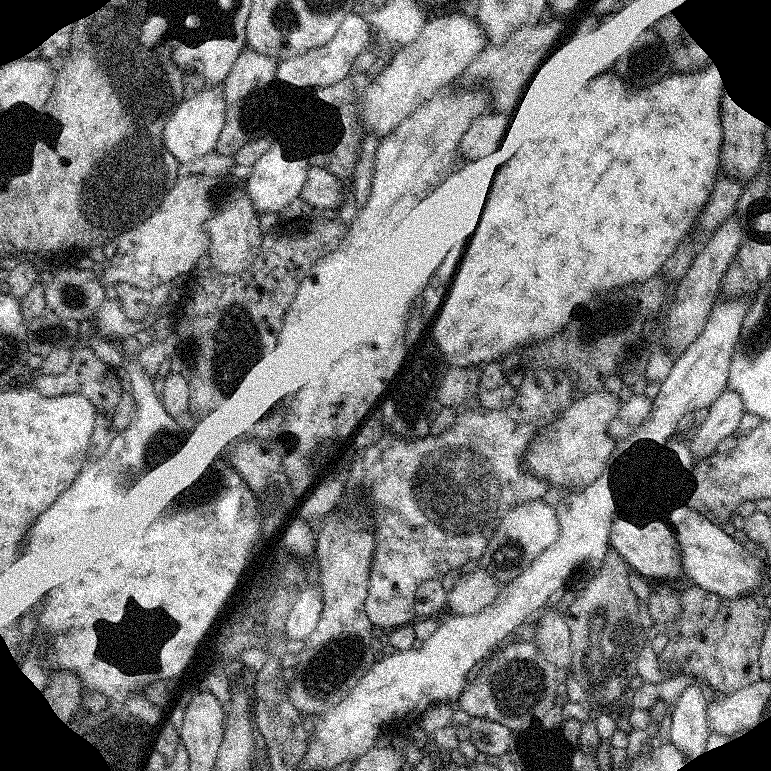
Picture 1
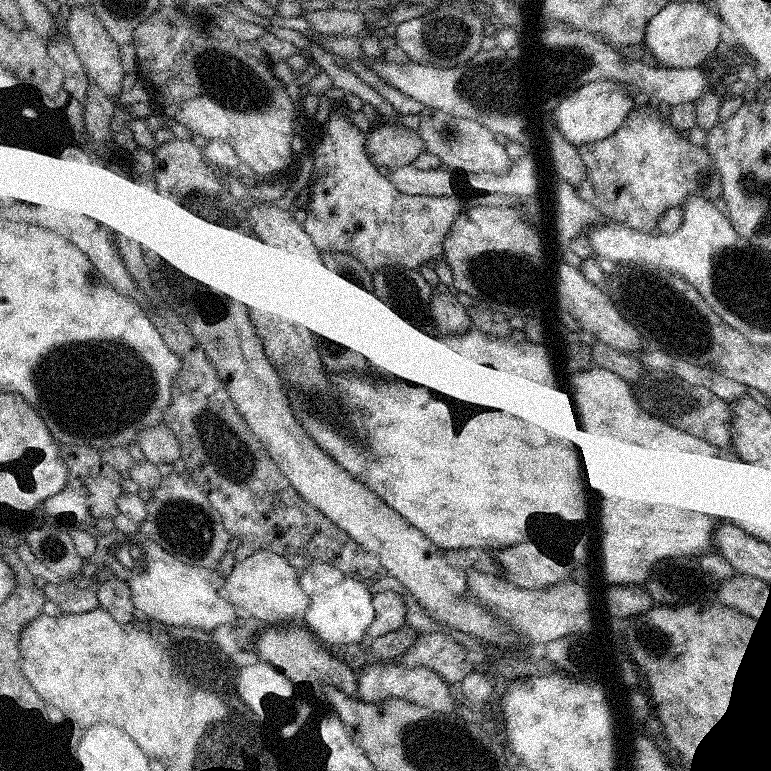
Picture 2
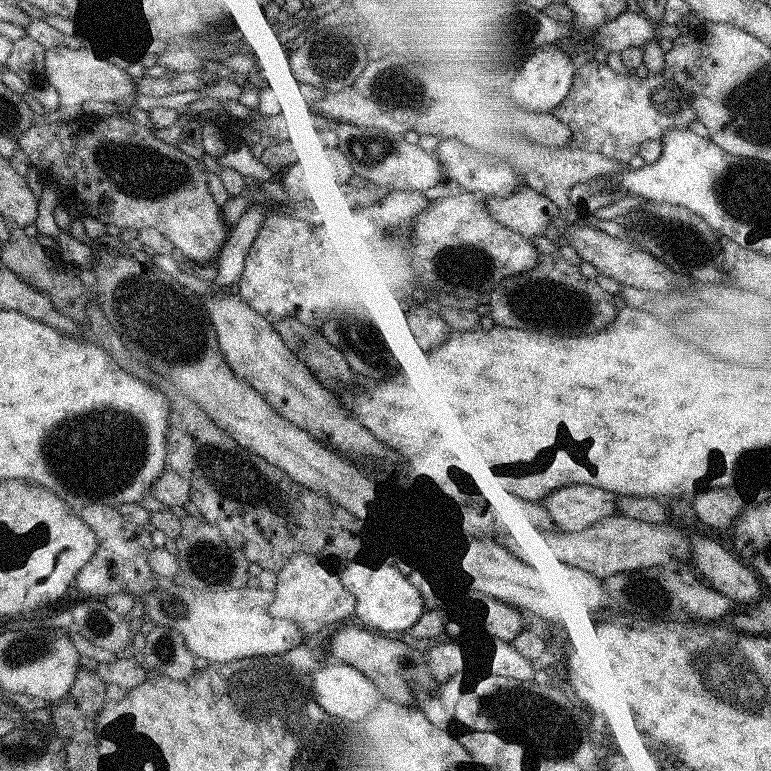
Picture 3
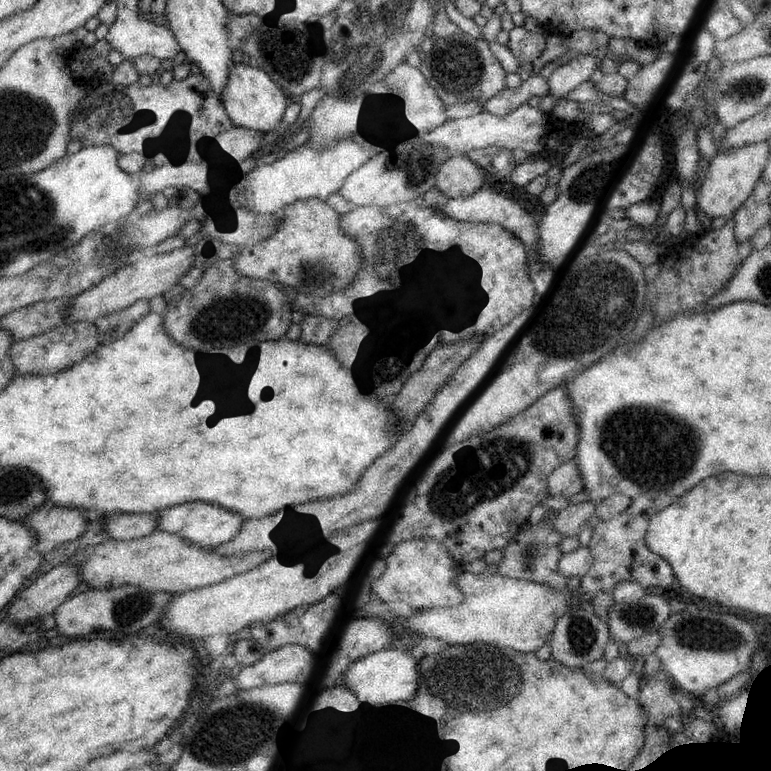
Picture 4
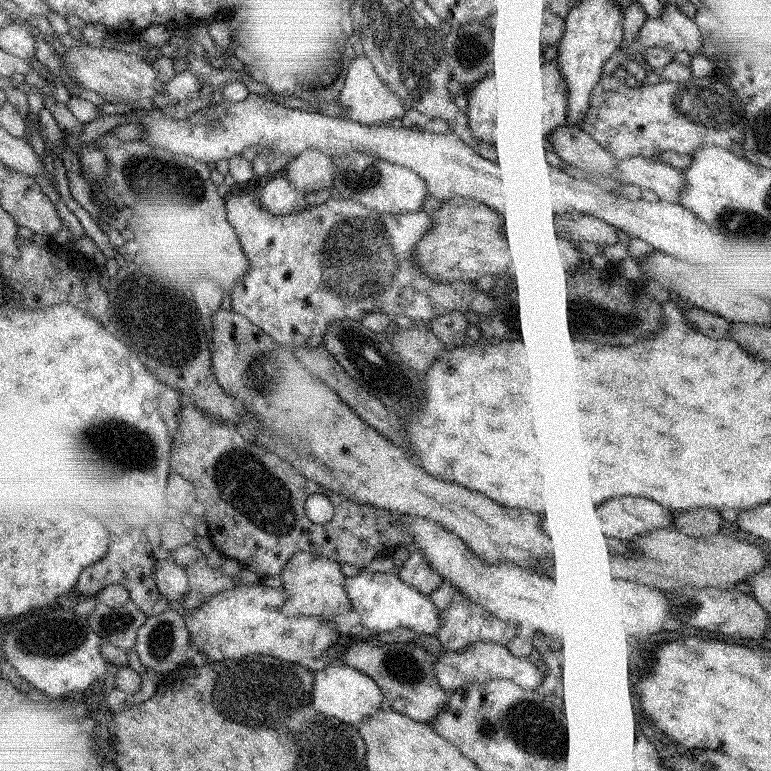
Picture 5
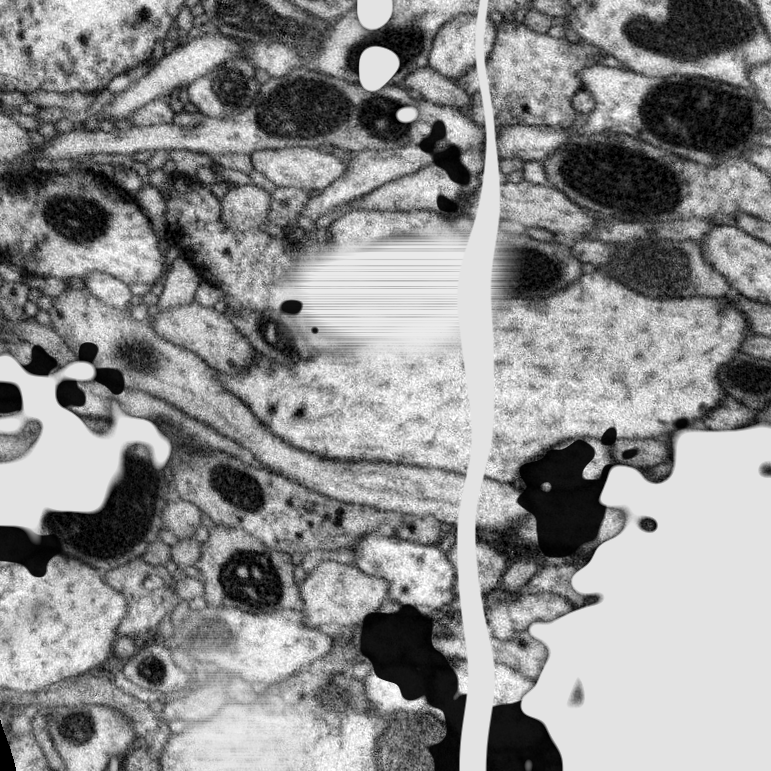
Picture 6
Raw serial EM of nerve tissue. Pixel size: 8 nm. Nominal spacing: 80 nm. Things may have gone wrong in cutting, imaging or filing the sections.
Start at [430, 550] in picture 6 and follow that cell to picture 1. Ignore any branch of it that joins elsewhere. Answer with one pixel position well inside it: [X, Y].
[278, 175]

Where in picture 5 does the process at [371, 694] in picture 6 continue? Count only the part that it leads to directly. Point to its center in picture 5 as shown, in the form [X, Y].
[340, 692]

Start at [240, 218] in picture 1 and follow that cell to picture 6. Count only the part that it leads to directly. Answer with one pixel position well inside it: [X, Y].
[341, 593]

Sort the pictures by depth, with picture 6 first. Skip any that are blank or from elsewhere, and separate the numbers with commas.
6, 2, 3, 4, 5, 1

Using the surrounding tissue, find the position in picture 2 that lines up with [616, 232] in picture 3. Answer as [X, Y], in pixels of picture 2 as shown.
[614, 297]

